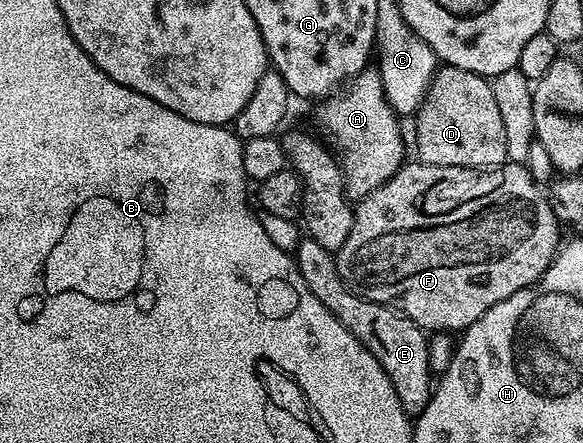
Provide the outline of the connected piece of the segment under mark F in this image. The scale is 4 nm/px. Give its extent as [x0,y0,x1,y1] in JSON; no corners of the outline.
[336,160,560,332]

